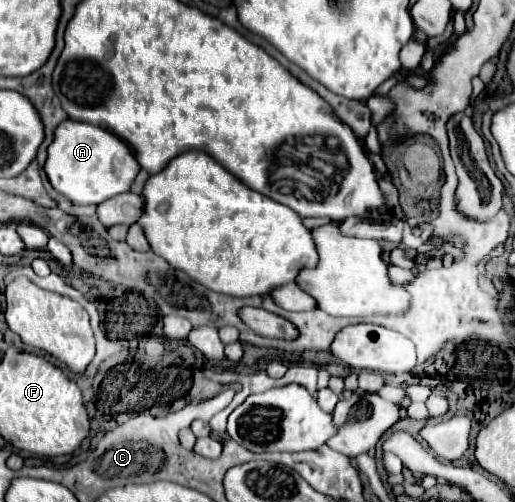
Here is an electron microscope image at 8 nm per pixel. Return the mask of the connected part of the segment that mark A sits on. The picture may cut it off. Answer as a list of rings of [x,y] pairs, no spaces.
[[[65,119],[53,133],[43,169],[53,189],[75,205],[99,205],[119,193],[127,193],[141,167],[129,147],[113,133],[95,125]]]

